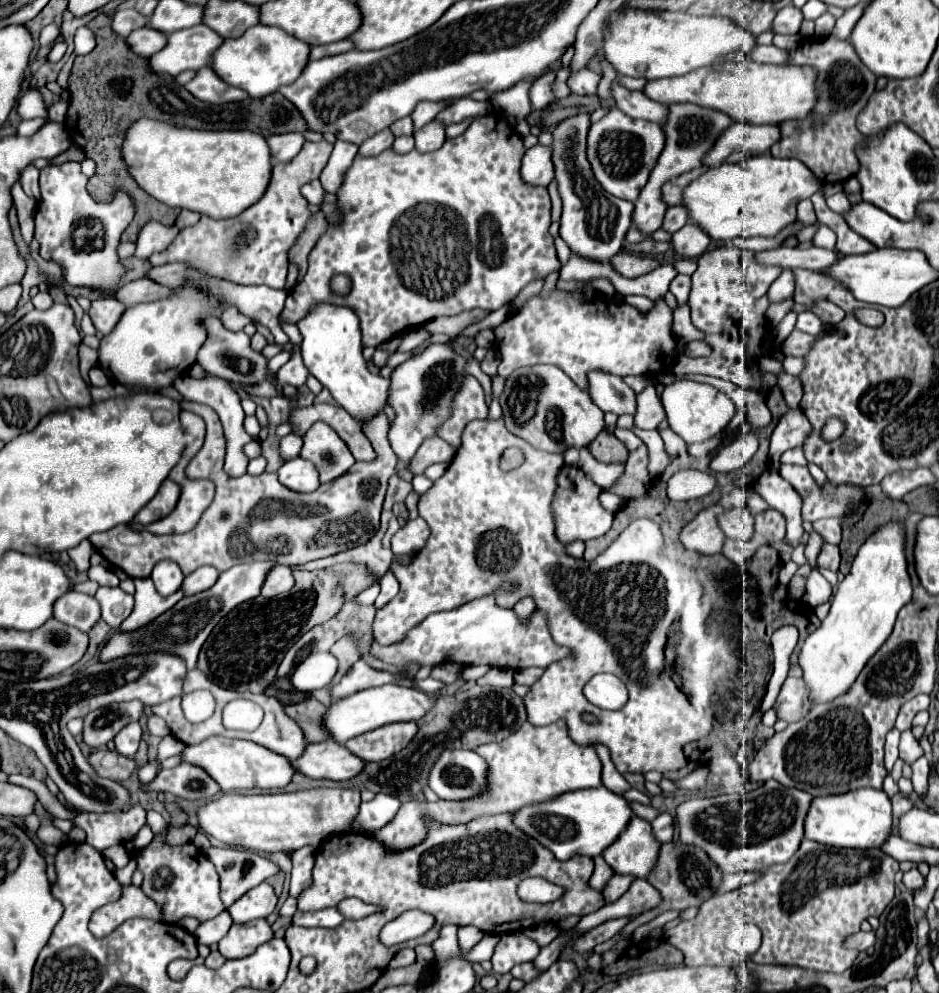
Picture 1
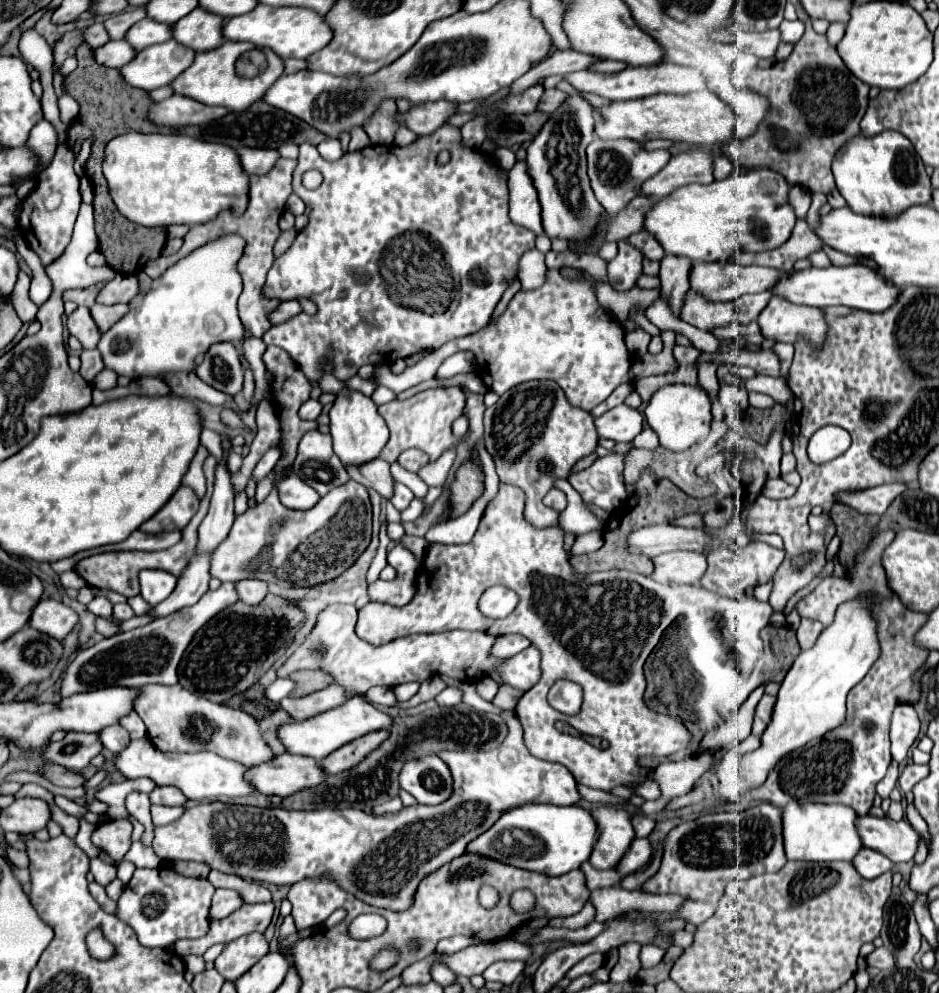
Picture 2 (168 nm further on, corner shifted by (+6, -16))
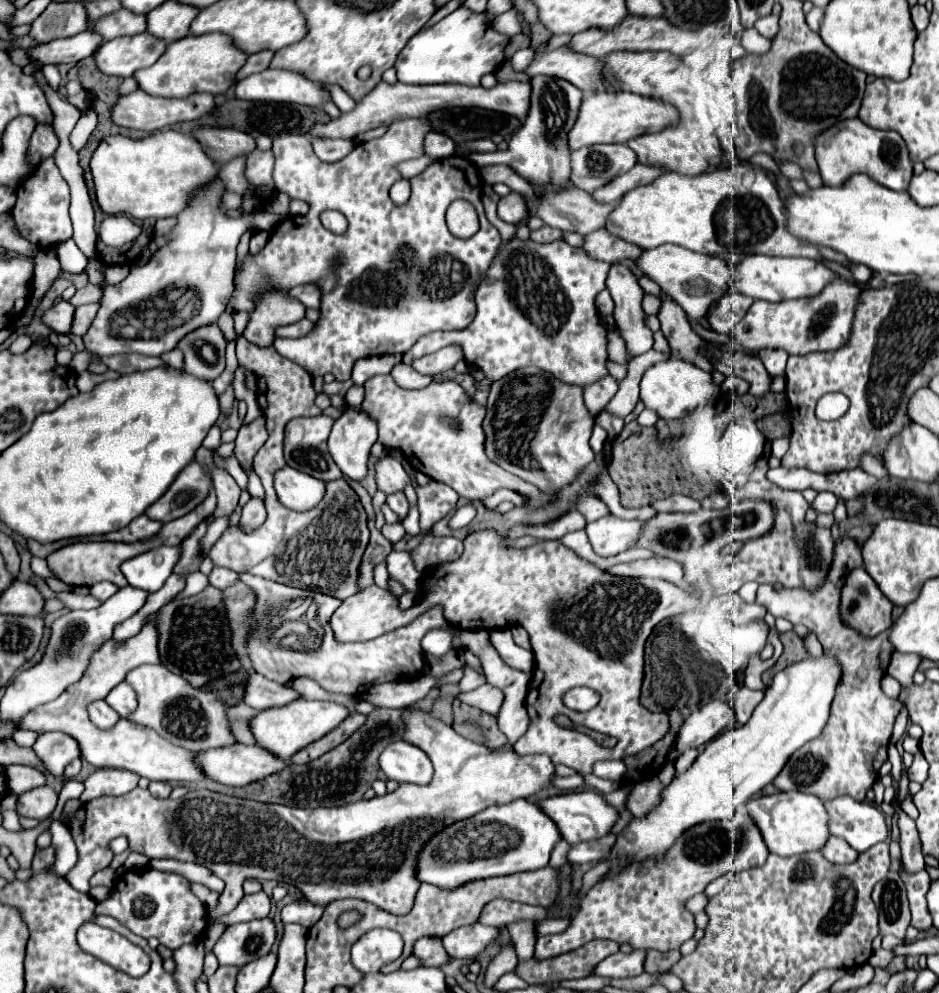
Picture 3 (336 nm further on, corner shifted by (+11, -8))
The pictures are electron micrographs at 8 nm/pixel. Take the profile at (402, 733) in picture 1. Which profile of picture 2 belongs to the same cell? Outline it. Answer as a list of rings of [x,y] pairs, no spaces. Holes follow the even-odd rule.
[[[377,730],[367,736],[361,736],[349,744],[345,744],[343,748],[335,750],[327,758],[323,758],[321,766],[329,774],[337,774],[337,772],[355,768],[361,760],[365,760],[365,756],[369,756],[369,752],[373,752],[373,748],[379,748],[379,744],[383,744],[387,738],[389,738],[389,730]]]

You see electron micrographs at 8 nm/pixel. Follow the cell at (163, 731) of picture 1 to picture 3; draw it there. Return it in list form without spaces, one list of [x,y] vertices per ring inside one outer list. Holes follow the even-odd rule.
[[[122,682],[120,686],[112,688],[112,692],[106,696],[106,702],[124,718],[136,708],[138,696],[136,696],[134,688],[128,682]]]

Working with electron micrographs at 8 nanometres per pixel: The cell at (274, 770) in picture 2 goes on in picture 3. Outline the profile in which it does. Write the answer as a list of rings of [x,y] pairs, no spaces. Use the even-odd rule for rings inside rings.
[[[246,744],[196,752],[196,764],[202,764],[210,780],[226,786],[246,786],[288,766],[288,762],[264,752],[260,746]]]

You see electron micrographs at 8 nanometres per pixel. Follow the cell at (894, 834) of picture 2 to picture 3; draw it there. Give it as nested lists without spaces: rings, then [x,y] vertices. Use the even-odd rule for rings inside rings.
[[[838,796],[836,800],[824,802],[828,808],[828,832],[832,836],[844,838],[856,852],[866,852],[870,846],[884,842],[888,838],[888,826],[884,814],[870,802],[856,802],[850,796]]]

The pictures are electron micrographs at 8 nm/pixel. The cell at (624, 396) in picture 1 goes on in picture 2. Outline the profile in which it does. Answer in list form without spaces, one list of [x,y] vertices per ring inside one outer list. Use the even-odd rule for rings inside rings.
[[[621,404],[595,418],[595,426],[601,438],[611,438],[615,442],[631,442],[643,430],[643,416],[639,414],[639,410]]]

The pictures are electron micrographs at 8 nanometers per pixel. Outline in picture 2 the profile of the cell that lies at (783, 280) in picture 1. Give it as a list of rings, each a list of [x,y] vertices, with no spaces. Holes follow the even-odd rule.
[[[773,296],[769,300],[757,322],[761,326],[763,336],[773,338],[775,342],[793,344],[797,336],[803,334],[809,342],[821,344],[827,332],[827,324],[819,308],[789,304],[789,300],[781,300],[779,296]]]

